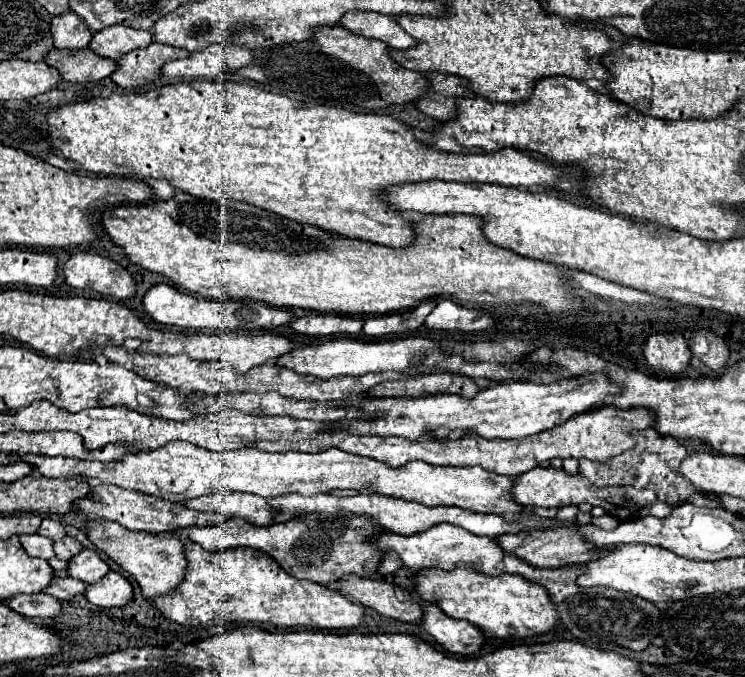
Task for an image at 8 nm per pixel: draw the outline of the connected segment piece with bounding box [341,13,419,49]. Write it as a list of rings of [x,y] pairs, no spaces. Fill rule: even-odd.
[[[347,13],[341,25],[357,35],[379,39],[393,49],[413,49],[417,47],[417,39],[409,37],[393,17],[381,13]]]

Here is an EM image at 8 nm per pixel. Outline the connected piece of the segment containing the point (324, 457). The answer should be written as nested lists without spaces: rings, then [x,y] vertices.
[[[173,441],[171,445],[165,445],[155,451],[139,451],[139,453],[129,453],[123,457],[123,461],[111,461],[111,463],[99,463],[99,461],[75,461],[67,457],[23,457],[25,461],[31,461],[37,471],[41,471],[43,477],[93,477],[103,483],[115,483],[125,489],[135,489],[147,495],[155,495],[167,501],[183,503],[193,497],[201,495],[211,495],[219,491],[245,491],[245,493],[255,493],[261,497],[269,495],[279,495],[279,493],[307,493],[307,495],[317,495],[317,493],[331,493],[335,489],[351,489],[359,493],[413,493],[413,495],[389,495],[389,497],[405,497],[407,501],[417,501],[427,507],[431,505],[455,505],[461,509],[469,509],[475,513],[499,513],[507,517],[507,521],[515,521],[521,513],[521,505],[517,505],[511,497],[511,485],[513,477],[503,477],[495,475],[491,471],[485,471],[481,467],[437,467],[429,465],[423,461],[411,461],[403,465],[401,469],[391,469],[375,459],[369,457],[359,457],[351,455],[339,449],[327,449],[321,453],[267,453],[261,449],[235,449],[235,451],[211,451],[203,447],[195,447],[193,443],[187,441]]]

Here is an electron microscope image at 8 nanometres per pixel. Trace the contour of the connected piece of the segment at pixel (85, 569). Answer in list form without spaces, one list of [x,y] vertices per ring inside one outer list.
[[[83,549],[69,561],[69,575],[85,583],[97,583],[109,573],[109,565],[93,549]]]

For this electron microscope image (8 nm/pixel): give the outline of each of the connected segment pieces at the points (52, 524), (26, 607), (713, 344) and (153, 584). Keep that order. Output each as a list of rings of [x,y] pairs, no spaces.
[[[45,519],[39,527],[39,535],[43,537],[49,537],[53,541],[59,541],[63,539],[67,533],[65,533],[65,527],[59,523],[59,521],[53,521],[53,519]]]
[[[37,593],[37,595],[23,595],[15,597],[11,601],[5,601],[5,605],[11,605],[17,613],[23,613],[25,617],[57,617],[61,613],[61,601],[53,595],[47,593]]]
[[[707,333],[707,341],[709,341],[709,351],[701,357],[701,361],[703,361],[703,365],[709,367],[711,371],[719,371],[719,369],[723,369],[723,367],[727,365],[727,361],[729,361],[727,343],[725,343],[721,337],[713,335],[713,333]]]
[[[89,521],[87,535],[101,551],[105,551],[115,563],[119,563],[127,573],[131,573],[137,579],[143,595],[149,601],[173,593],[187,575],[185,543],[173,535],[151,535],[143,531],[129,531],[111,521]]]

